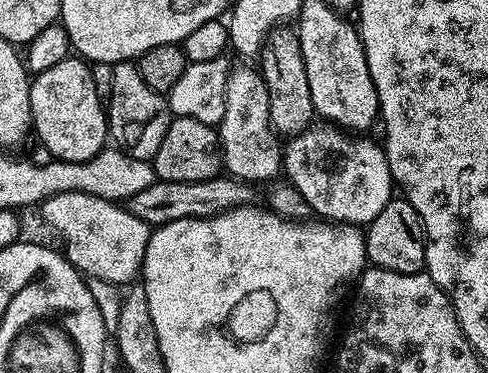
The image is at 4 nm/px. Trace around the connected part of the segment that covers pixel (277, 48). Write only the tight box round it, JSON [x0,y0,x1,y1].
[259,25,315,137]

